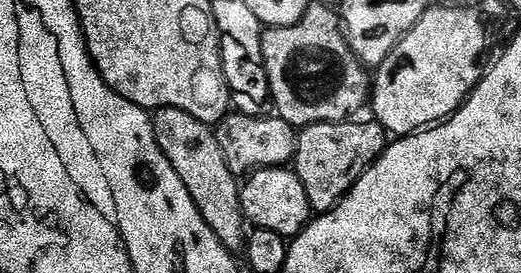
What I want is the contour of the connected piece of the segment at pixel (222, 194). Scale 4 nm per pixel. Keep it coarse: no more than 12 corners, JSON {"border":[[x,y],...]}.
{"border":[[173,107],[158,149],[225,248],[246,235],[241,184],[215,130]]}

